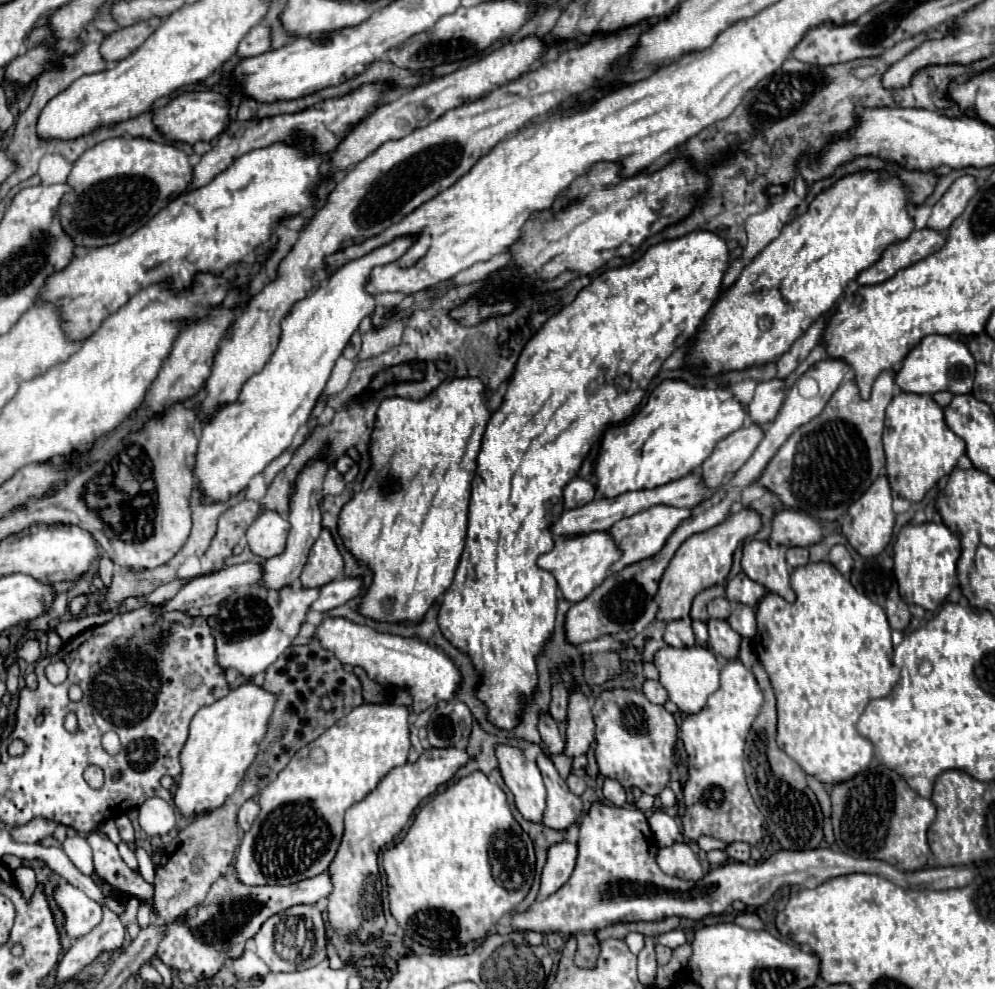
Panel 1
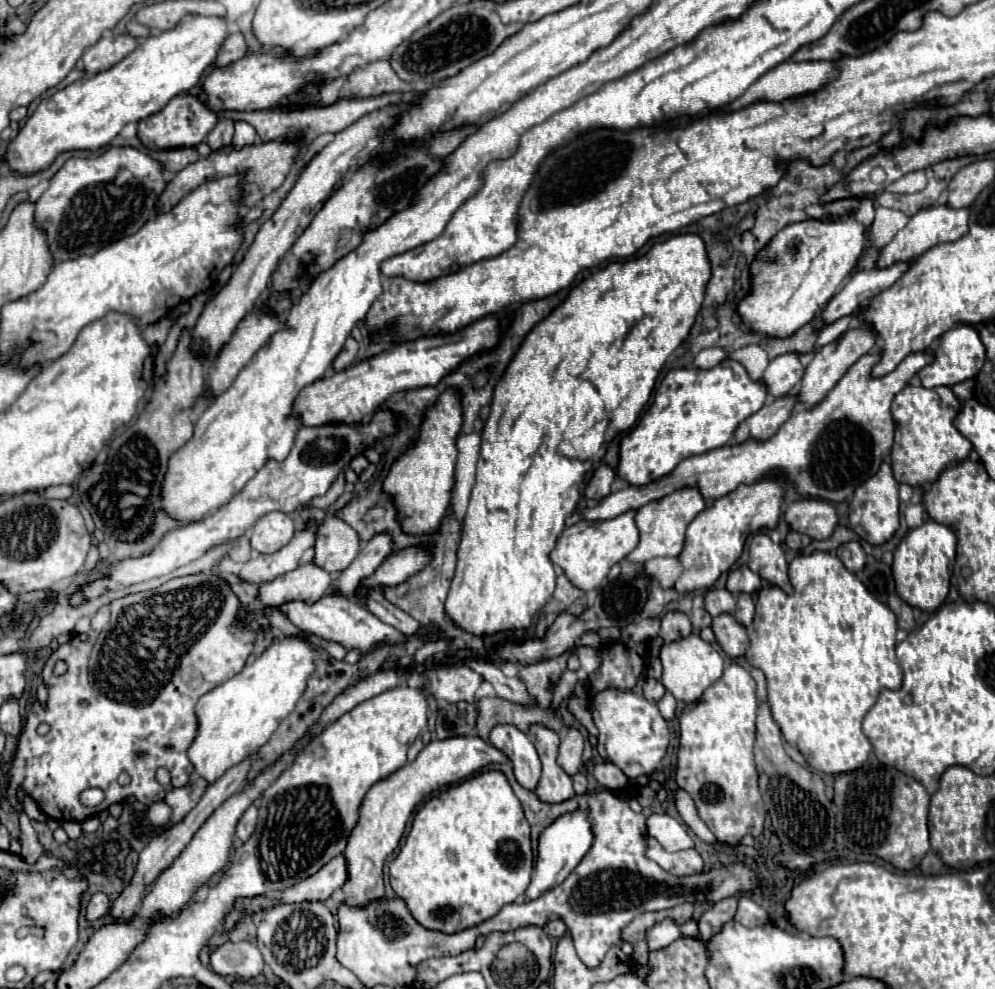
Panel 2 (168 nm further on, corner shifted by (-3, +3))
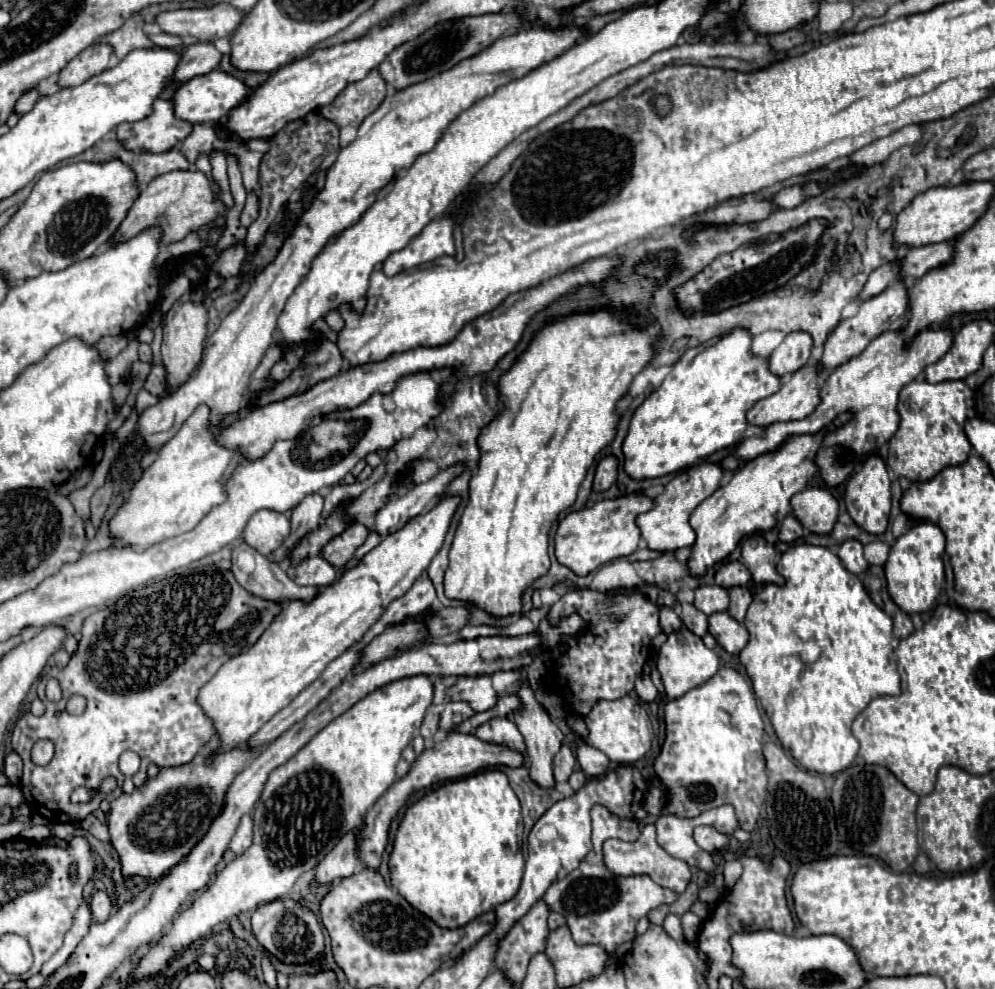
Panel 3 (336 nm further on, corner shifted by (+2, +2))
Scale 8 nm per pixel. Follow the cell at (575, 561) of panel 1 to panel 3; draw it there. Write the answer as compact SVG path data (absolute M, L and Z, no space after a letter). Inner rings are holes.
M632 494L632 496L622 496L616 500L602 500L602 502L596 502L592 508L570 512L560 522L554 536L554 544L556 544L554 554L558 562L570 568L576 576L588 576L602 564L614 558L632 554L640 542L640 530L634 520L640 512L646 512L652 506L654 502L648 496Z

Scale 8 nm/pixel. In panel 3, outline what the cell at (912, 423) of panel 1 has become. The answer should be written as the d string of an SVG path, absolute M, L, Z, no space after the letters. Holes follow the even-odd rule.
M914 380L906 388L926 388L926 404L918 402L918 396L906 396L898 400L900 428L890 440L886 466L902 478L912 482L930 480L944 466L962 464L972 446L964 434L964 422L974 414L974 394L964 382L940 382L928 384L926 380Z

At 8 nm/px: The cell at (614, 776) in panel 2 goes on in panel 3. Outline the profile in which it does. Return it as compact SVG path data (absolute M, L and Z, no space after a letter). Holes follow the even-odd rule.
M584 740L578 742L578 762L588 776L604 776L610 770L610 760Z

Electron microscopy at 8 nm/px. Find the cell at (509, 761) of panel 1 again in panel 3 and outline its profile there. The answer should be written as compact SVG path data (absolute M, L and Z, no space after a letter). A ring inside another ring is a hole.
M492 718L492 720L484 722L482 726L476 728L476 736L484 742L508 746L510 750L526 756L526 742L524 742L522 734L518 732L516 724L510 722L508 718Z

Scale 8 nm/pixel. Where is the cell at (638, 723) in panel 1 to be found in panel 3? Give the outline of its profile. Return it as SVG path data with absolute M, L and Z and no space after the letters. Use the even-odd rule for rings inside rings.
M624 696L618 700L600 700L596 706L586 714L586 724L588 724L588 738L586 744L592 748L598 748L604 752L612 764L616 766L632 766L638 760L642 760L650 752L650 742L652 742L652 724L646 714L646 710L638 704L638 700Z

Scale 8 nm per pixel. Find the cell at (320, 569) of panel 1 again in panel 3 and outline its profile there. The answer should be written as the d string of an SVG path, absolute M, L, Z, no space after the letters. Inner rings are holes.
M352 524L348 526L342 534L334 536L324 548L322 548L322 558L328 560L336 570L340 570L356 552L358 546L364 544L364 540L368 538L368 528L362 524Z

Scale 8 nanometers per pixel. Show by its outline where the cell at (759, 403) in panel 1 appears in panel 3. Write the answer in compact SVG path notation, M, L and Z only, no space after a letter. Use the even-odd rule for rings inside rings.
M792 332L770 354L768 368L774 376L780 378L784 378L786 374L794 374L808 362L810 350L812 350L812 338L806 332Z

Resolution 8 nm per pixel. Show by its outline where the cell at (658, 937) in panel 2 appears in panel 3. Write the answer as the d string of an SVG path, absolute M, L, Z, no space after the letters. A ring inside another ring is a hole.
M668 914L668 916L666 916L666 920L664 920L664 924L662 924L662 928L664 928L664 930L666 930L666 934L668 934L668 936L672 936L674 940L684 938L684 936L682 936L682 926L680 926L680 918L678 918L678 916Z

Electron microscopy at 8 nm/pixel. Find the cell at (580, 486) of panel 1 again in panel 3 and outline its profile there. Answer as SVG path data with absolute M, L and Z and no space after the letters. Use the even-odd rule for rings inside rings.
M606 456L598 462L596 474L594 474L594 492L606 492L618 474L618 460L614 456Z

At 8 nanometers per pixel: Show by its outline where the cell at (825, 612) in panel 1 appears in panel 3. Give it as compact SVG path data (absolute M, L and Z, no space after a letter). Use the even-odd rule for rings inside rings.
M798 544L798 546L792 546L786 554L782 554L780 562L778 562L778 572L780 576L784 576L786 584L784 586L776 586L775 584L764 585L764 588L754 596L748 612L746 612L746 630L750 634L750 642L746 644L744 652L740 652L740 662L742 666L746 668L750 680L752 680L752 686L754 686L754 692L760 700L760 704L764 706L774 730L776 730L776 736L778 740L782 742L782 746L786 750L790 750L790 754L808 770L808 772L818 772L818 774L838 774L842 772L844 768L850 768L852 762L856 760L858 756L858 740L852 736L852 722L854 718L874 700L874 698L880 698L880 696L898 696L900 694L900 674L898 674L898 668L896 668L896 660L892 656L892 618L880 610L872 600L870 596L866 594L862 582L858 580L858 576L854 576L852 572L848 572L840 558L830 552L828 548L824 546L812 546L812 544Z

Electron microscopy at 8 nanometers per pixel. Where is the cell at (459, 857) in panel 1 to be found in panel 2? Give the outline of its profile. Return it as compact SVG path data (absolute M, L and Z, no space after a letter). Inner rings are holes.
M485 771L485 773L479 773L465 781L460 782L459 785L453 785L449 787L447 791L439 793L437 797L431 797L415 815L413 819L413 827L407 835L407 841L405 845L401 847L399 855L393 859L393 863L389 865L389 873L391 873L391 887L393 891L407 901L407 907L411 911L411 915L427 929L435 929L435 931L443 931L443 933L457 933L457 931L463 931L463 929L469 929L473 925L479 925L483 923L485 919L497 915L497 911L507 905L507 903L513 903L519 895L525 893L529 881L531 881L531 873L533 873L533 853L531 853L531 841L529 841L529 823L523 815L523 807L521 807L521 801L515 797L507 777L501 773L501 771Z

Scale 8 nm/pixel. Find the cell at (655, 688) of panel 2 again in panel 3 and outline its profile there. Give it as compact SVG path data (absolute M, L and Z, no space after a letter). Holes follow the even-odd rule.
M640 676L640 678L636 680L636 692L638 692L638 696L640 696L644 702L652 702L652 700L658 696L658 690L656 690L656 686L652 684L650 676Z

